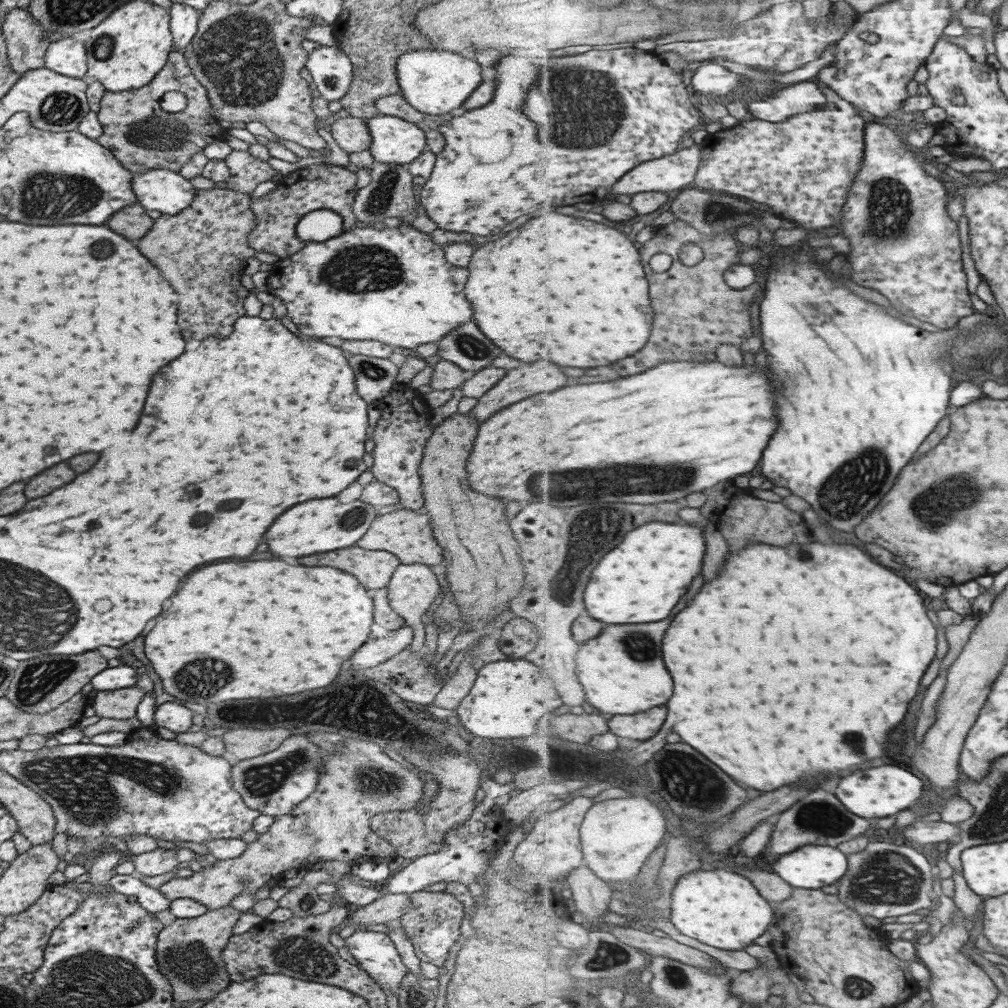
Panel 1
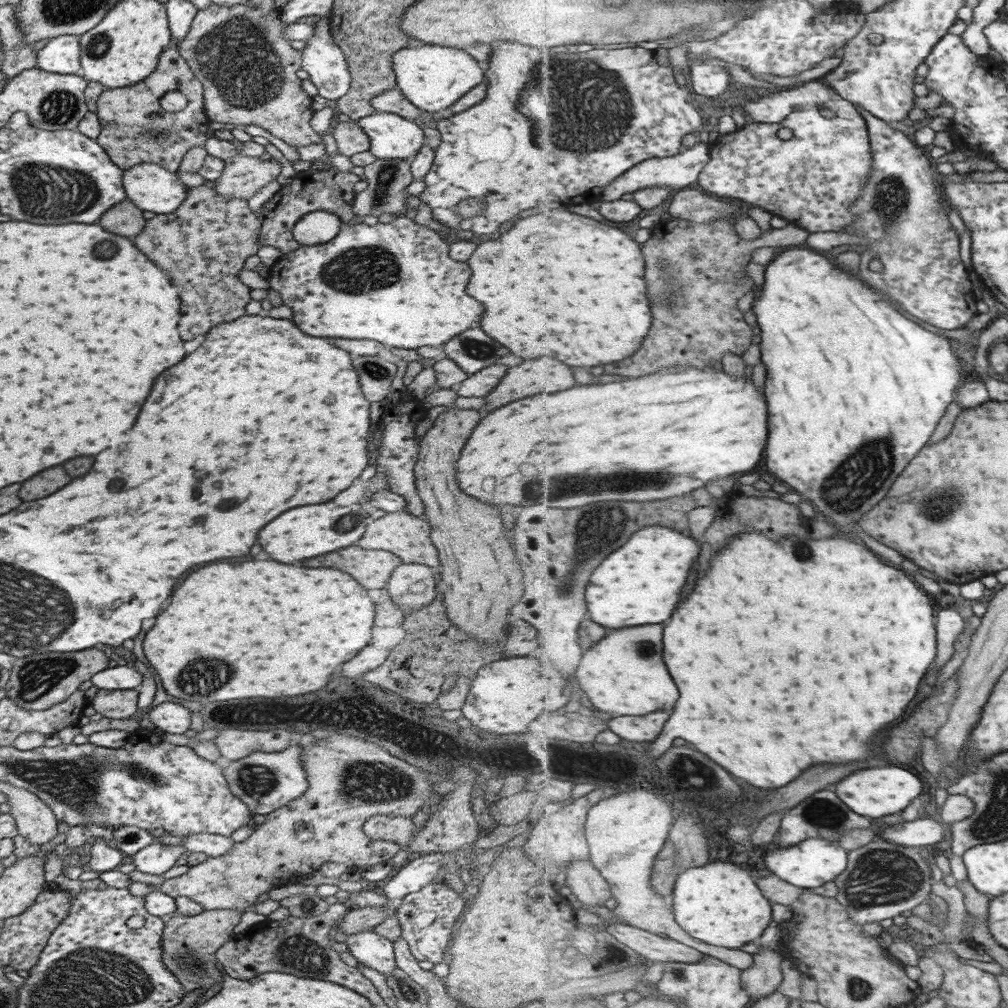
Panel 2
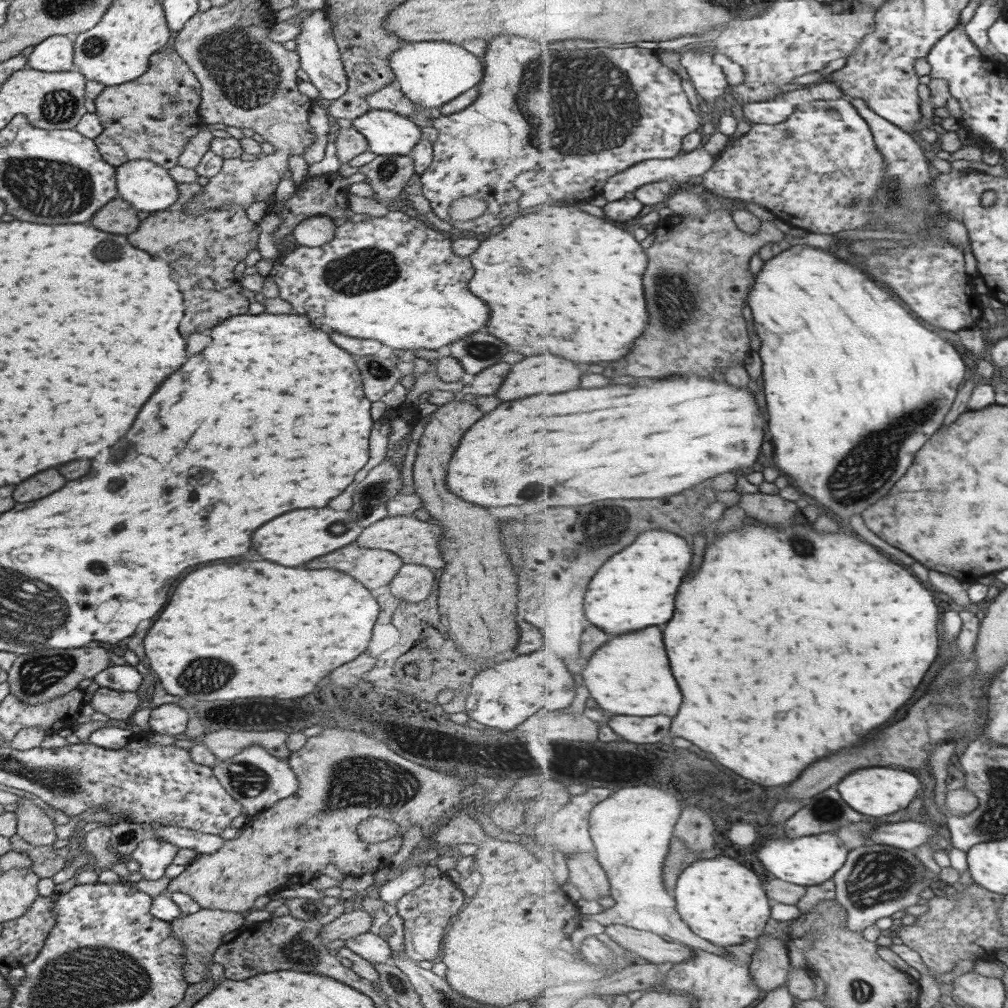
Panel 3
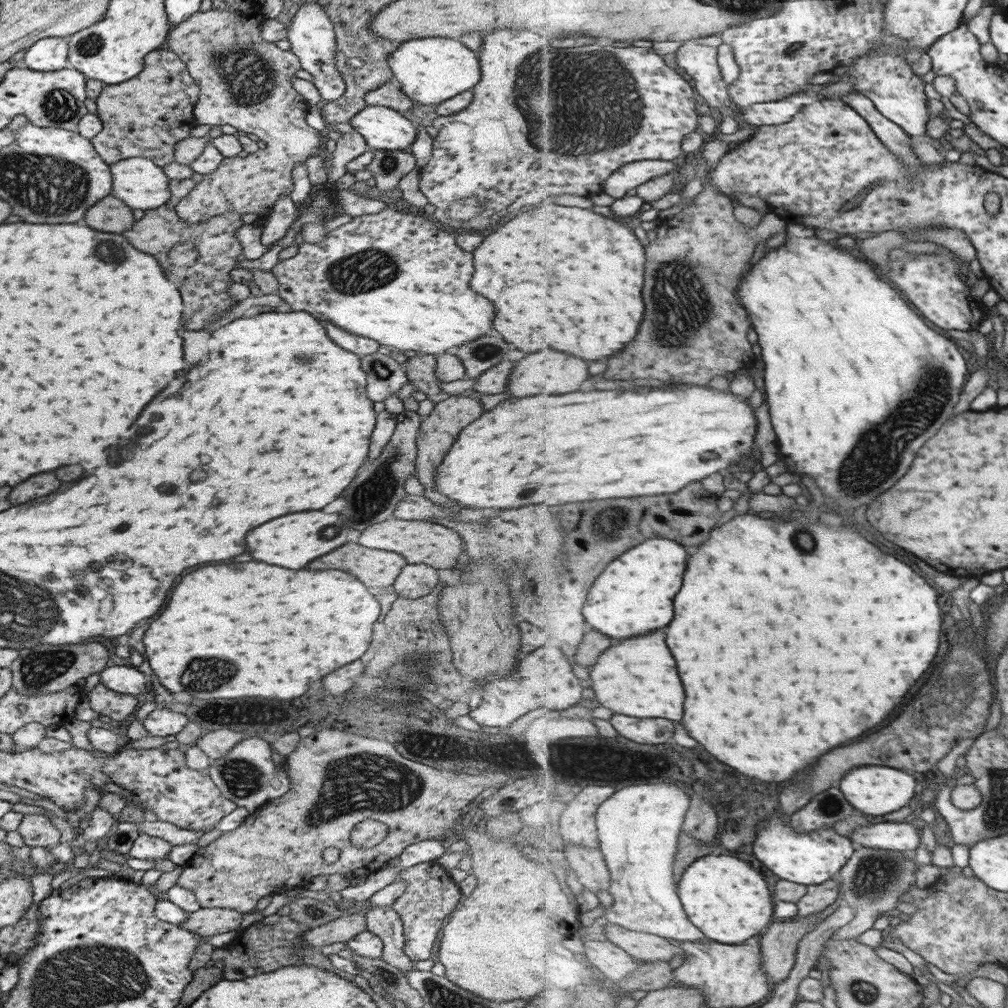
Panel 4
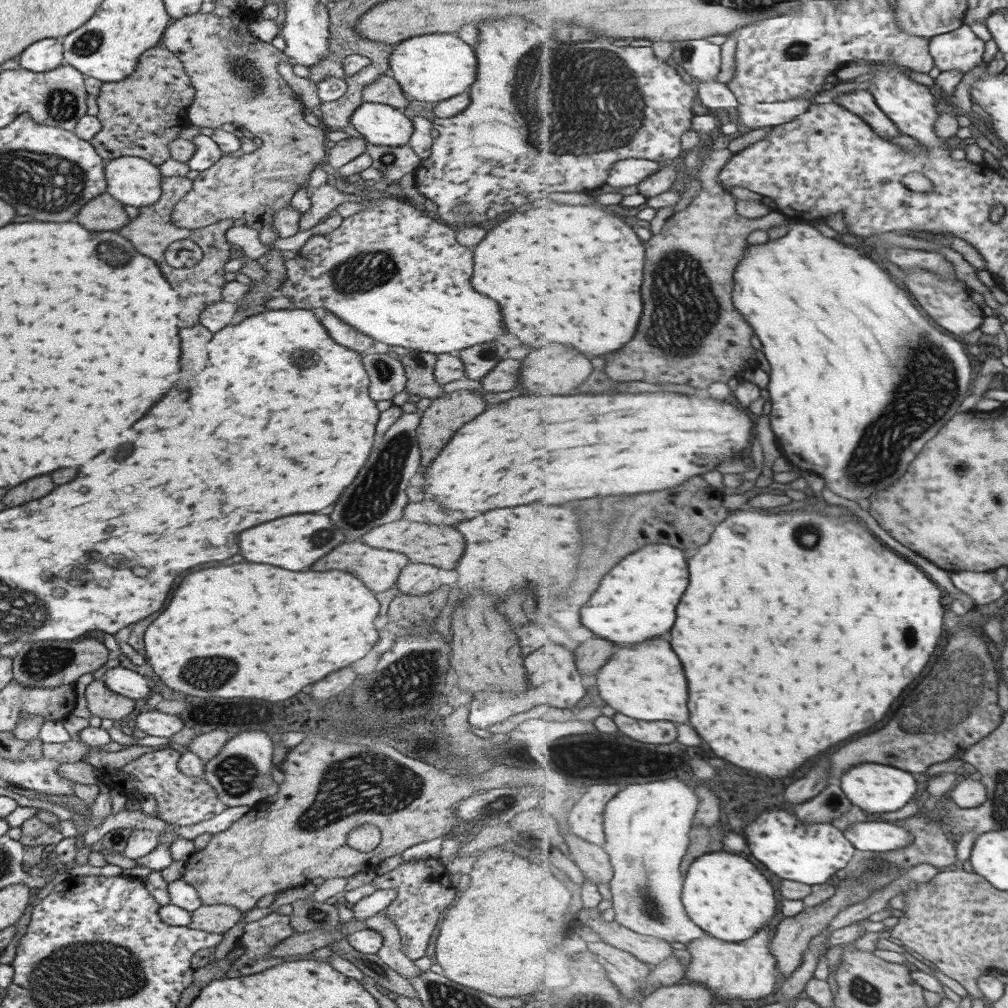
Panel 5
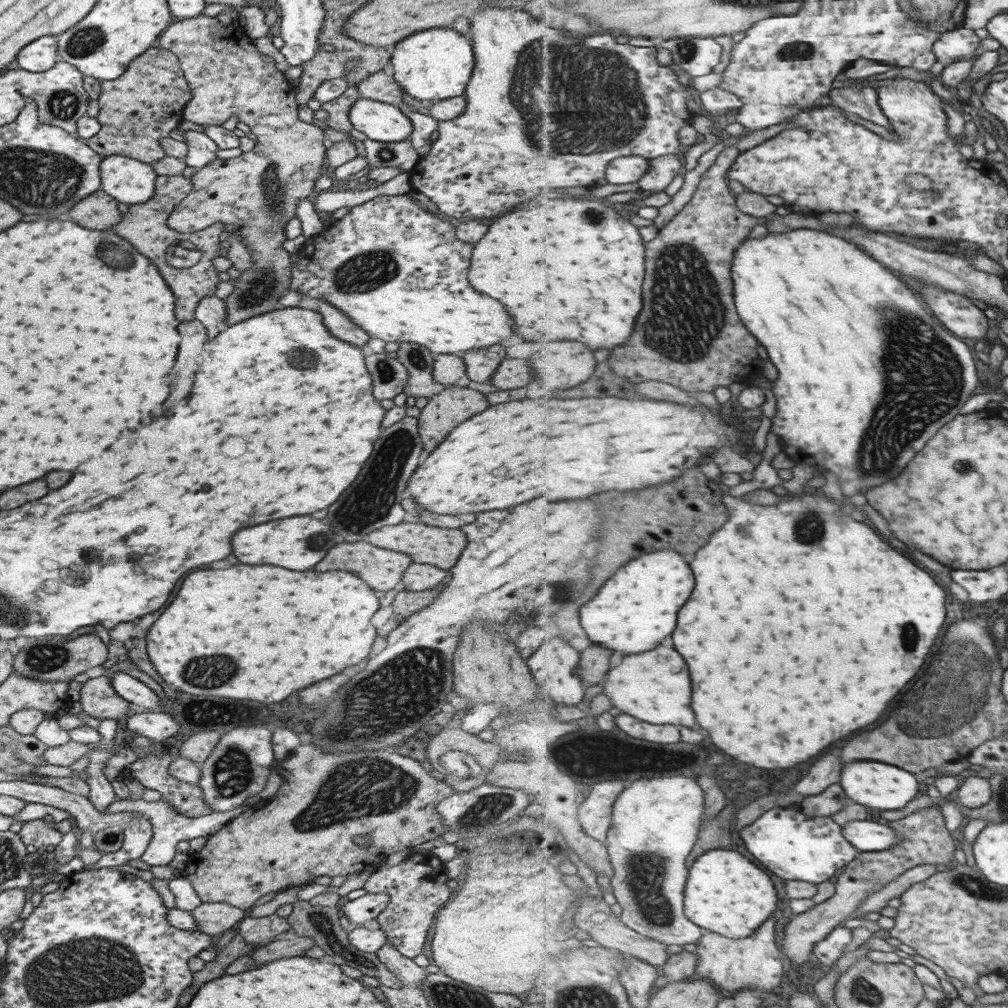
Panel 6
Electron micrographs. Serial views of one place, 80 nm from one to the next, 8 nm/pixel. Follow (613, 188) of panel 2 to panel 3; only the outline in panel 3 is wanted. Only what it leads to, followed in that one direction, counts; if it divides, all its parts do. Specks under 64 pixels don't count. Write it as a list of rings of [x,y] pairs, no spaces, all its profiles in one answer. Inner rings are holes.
[[[697,147],[692,151],[681,152],[675,157],[675,159],[650,159],[645,160],[644,163],[638,163],[629,168],[621,174],[613,177],[613,180],[609,180],[605,184],[605,192],[603,197],[608,202],[615,200],[621,200],[625,198],[625,194],[635,193],[639,188],[645,187],[646,184],[651,183],[663,183],[669,178],[673,178],[677,182],[689,182],[691,178],[703,177],[713,166],[716,157],[711,152],[703,149],[703,147]]]

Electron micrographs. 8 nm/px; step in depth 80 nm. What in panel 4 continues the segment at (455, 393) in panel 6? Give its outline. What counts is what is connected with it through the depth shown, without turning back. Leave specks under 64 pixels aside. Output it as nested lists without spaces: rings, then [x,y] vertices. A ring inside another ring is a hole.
[[[462,394],[449,395],[445,400],[434,403],[433,409],[427,416],[423,417],[417,431],[413,476],[422,484],[424,488],[422,495],[425,498],[429,498],[435,504],[443,504],[443,506],[455,508],[455,512],[459,512],[461,508],[457,504],[451,504],[449,500],[445,500],[443,495],[434,489],[434,476],[437,475],[438,464],[441,462],[442,456],[447,452],[450,444],[455,440],[457,432],[465,424],[473,422],[481,412],[483,412],[483,408],[481,408],[481,404],[479,404],[477,399],[471,399]]]

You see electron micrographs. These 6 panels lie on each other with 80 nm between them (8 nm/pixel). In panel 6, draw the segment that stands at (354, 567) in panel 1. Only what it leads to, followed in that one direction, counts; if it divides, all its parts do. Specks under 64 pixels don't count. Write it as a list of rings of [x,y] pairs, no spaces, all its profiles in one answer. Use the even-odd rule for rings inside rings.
[[[341,542],[341,544],[333,546],[325,554],[325,558],[319,560],[319,564],[313,566],[313,570],[317,570],[317,572],[325,572],[325,570],[353,572],[357,578],[361,578],[365,584],[369,584],[369,588],[385,592],[385,590],[395,588],[395,584],[400,581],[405,568],[411,563],[412,560],[406,554],[375,548],[367,542]]]

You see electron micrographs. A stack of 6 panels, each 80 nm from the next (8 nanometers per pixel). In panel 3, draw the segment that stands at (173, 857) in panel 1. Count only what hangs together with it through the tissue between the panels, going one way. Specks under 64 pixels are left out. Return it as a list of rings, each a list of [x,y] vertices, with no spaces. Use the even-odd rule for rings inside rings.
[[[145,839],[129,853],[138,862],[138,872],[145,880],[157,880],[164,876],[165,867],[173,860],[179,848],[163,840]]]

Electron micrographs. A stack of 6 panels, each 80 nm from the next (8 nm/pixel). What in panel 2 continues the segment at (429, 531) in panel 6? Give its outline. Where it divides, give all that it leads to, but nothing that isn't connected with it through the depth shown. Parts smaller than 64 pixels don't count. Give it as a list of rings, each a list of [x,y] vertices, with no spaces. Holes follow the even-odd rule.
[[[401,509],[389,512],[383,518],[377,518],[371,524],[367,524],[357,546],[365,548],[365,550],[387,550],[405,564],[419,563],[430,567],[439,566],[436,548],[433,548],[433,544],[429,540],[429,530],[431,528],[423,516],[413,516],[405,509]]]

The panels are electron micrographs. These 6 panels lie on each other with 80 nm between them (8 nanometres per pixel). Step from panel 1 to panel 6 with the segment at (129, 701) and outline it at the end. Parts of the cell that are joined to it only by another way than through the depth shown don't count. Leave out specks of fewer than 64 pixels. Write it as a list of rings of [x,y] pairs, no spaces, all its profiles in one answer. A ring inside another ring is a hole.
[[[108,674],[88,679],[79,690],[79,703],[85,715],[91,718],[120,719],[132,707],[123,700],[109,683]]]

